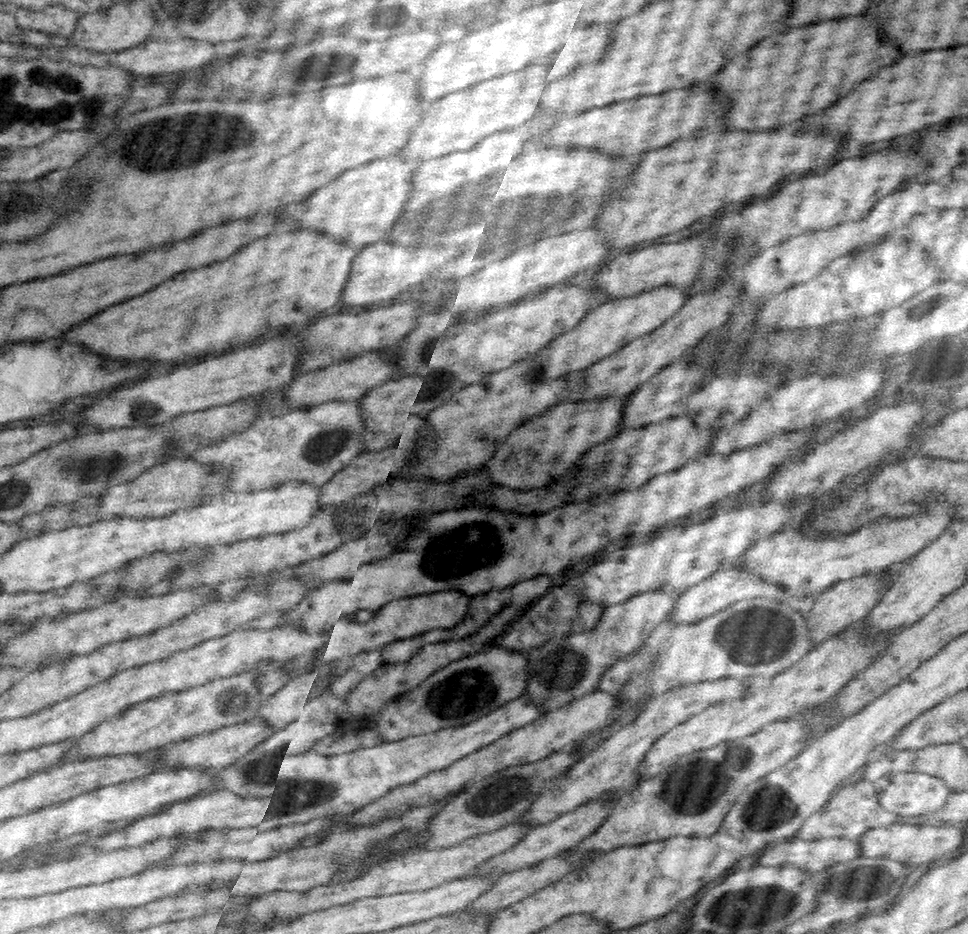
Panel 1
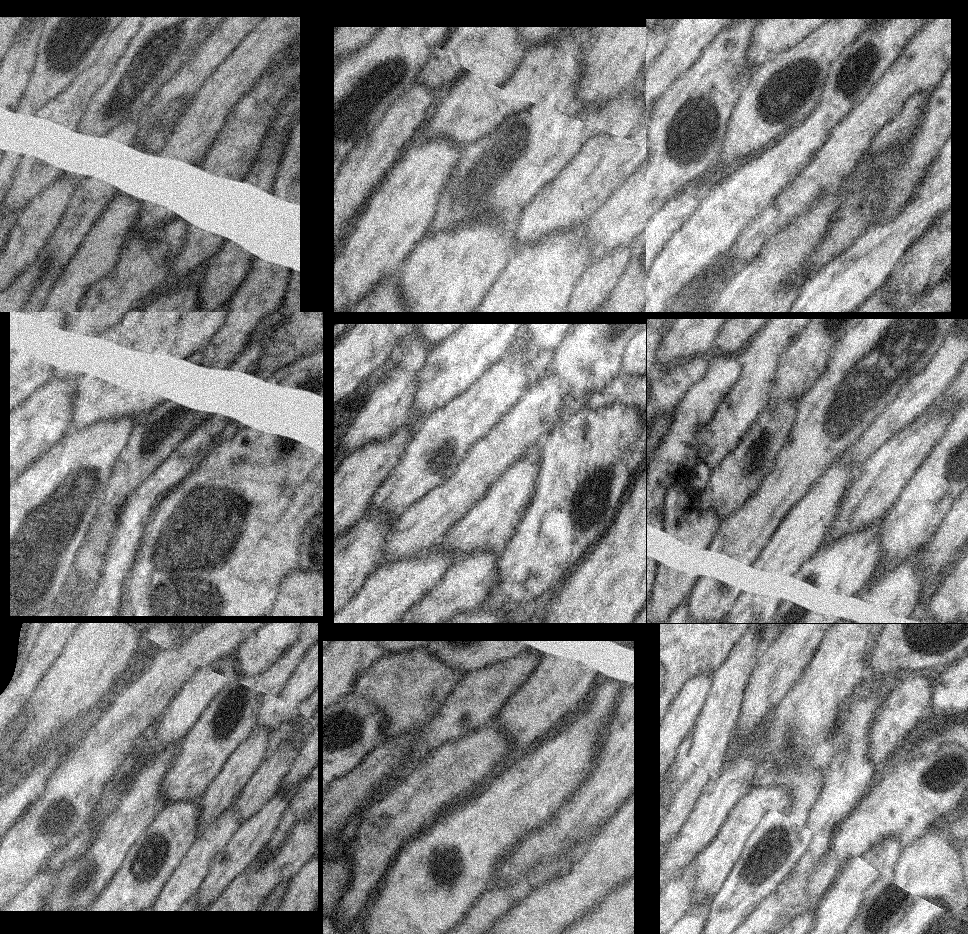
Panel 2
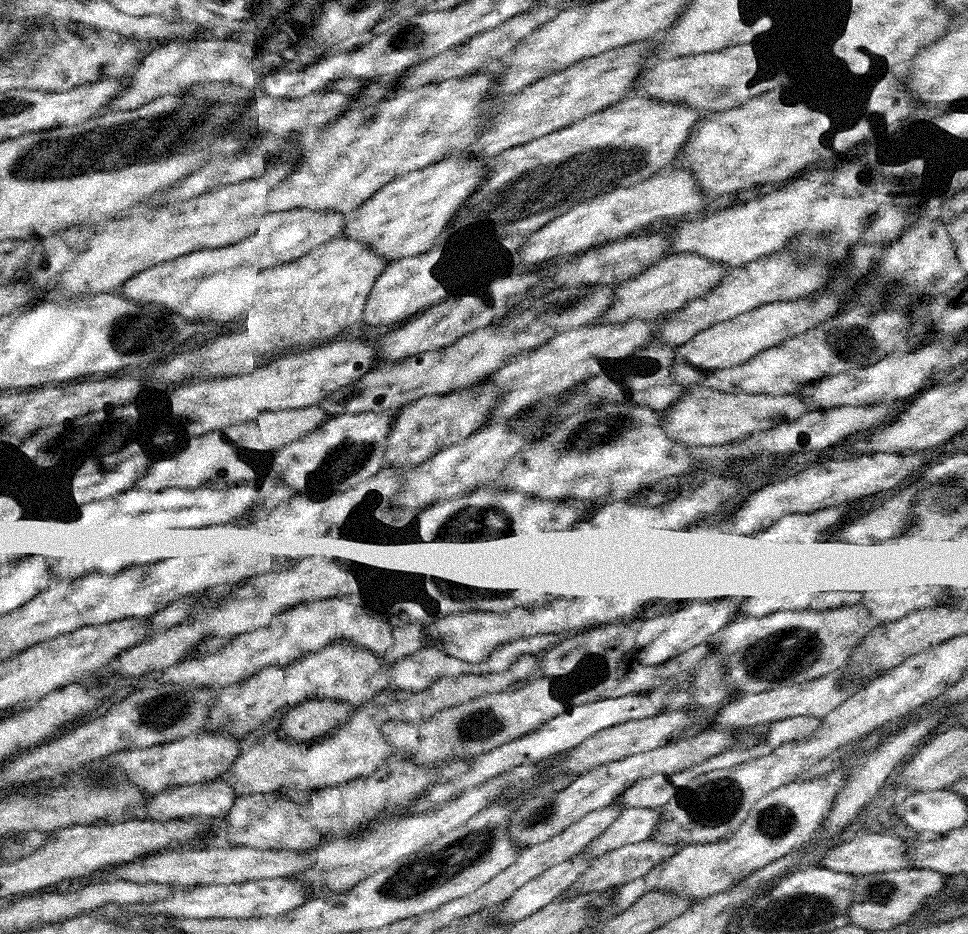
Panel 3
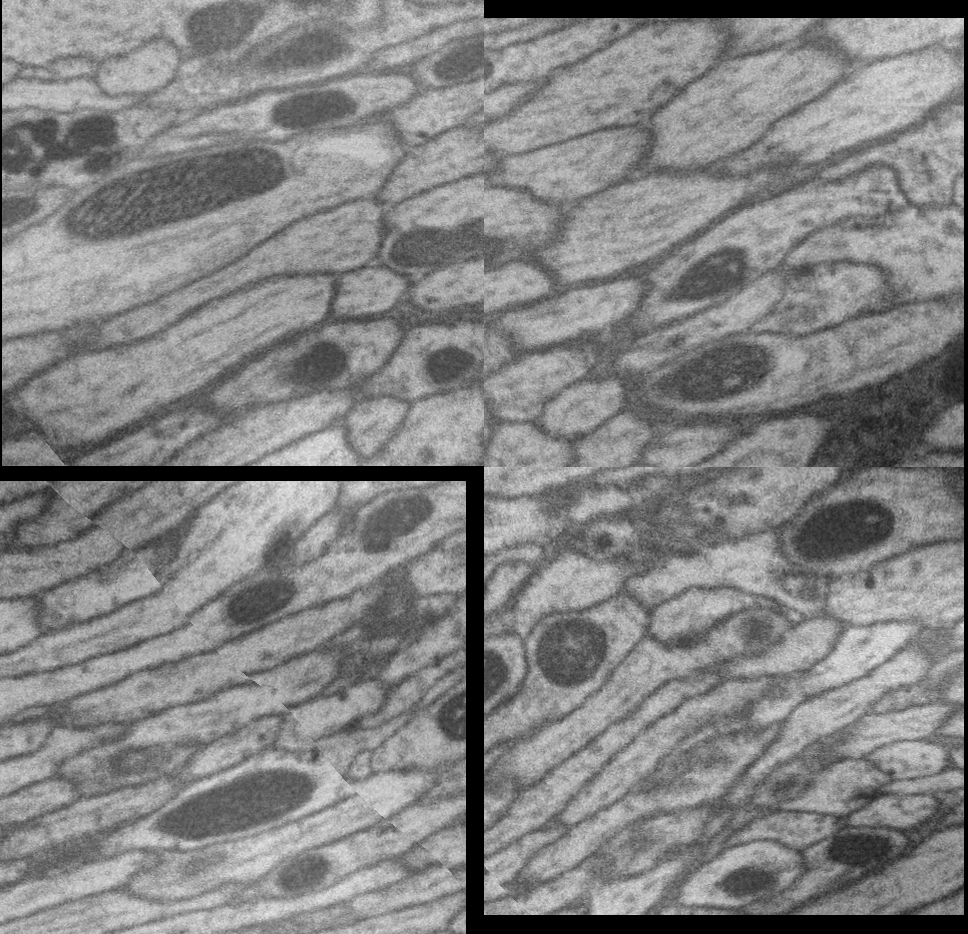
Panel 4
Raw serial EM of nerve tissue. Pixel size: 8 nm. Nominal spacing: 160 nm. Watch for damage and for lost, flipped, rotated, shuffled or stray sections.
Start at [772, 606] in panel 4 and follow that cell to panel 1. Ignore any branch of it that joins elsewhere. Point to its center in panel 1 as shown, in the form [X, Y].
[722, 588]

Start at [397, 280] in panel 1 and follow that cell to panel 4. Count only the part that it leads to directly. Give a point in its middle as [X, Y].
[368, 290]

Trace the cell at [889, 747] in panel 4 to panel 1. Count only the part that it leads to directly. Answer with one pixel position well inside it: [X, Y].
[910, 794]

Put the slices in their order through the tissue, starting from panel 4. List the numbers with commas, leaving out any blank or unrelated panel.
4, 1, 3, 2

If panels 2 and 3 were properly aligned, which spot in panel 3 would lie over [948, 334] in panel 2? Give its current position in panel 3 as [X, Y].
[644, 388]

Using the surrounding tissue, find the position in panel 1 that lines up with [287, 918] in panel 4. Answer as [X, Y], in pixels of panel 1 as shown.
[312, 915]

